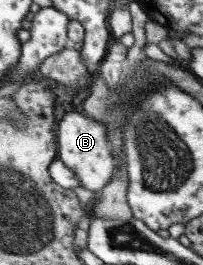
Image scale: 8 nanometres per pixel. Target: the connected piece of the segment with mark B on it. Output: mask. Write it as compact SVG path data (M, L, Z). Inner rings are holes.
M83 111L65 113L56 131L58 158L78 178L80 186L99 192L112 179L117 162L112 155L112 144L107 136L108 126L88 117Z

